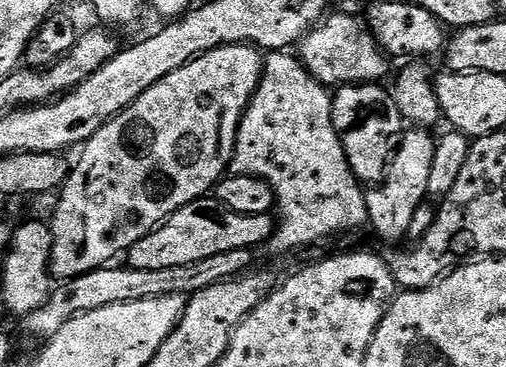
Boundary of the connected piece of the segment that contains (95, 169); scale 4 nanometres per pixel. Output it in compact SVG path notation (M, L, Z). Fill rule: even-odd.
M238 44L235 46L220 46L214 50L209 50L205 54L199 54L191 59L183 68L171 72L163 80L159 80L151 88L143 92L132 104L121 113L106 122L99 132L95 132L89 137L88 142L84 143L80 151L81 159L77 163L72 163L68 171L65 184L59 191L61 199L57 202L57 211L53 214L51 229L53 232L53 247L49 257L49 272L54 279L66 280L75 277L81 277L85 273L90 273L101 267L108 267L116 254L124 255L140 238L146 238L156 226L166 222L173 213L187 204L204 198L221 181L227 170L227 162L221 159L221 150L232 151L237 140L237 123L239 117L244 113L245 107L251 97L251 92L256 90L259 81L259 71L263 66L263 58L254 47L248 44Z

